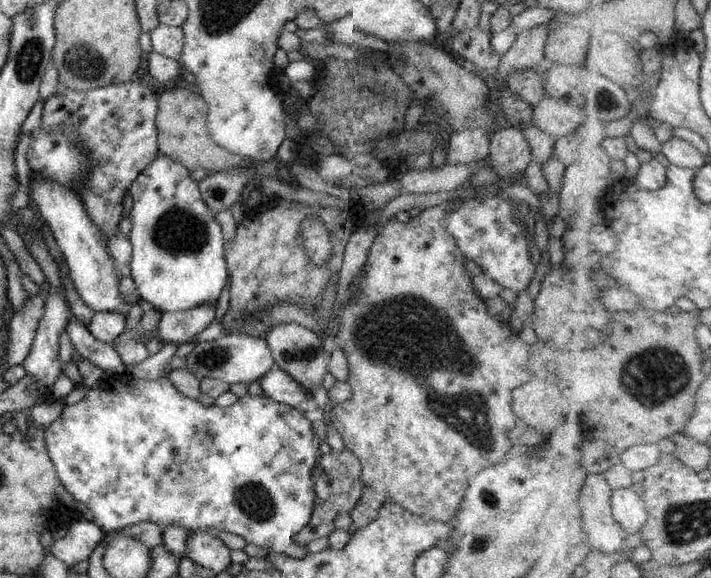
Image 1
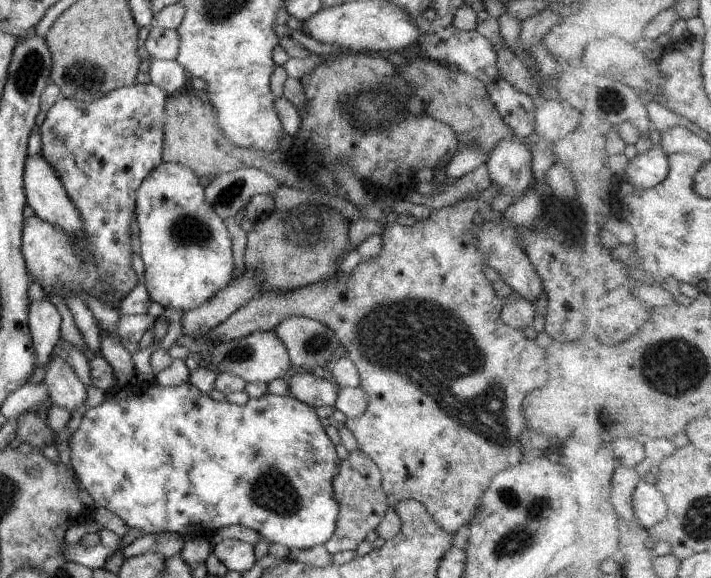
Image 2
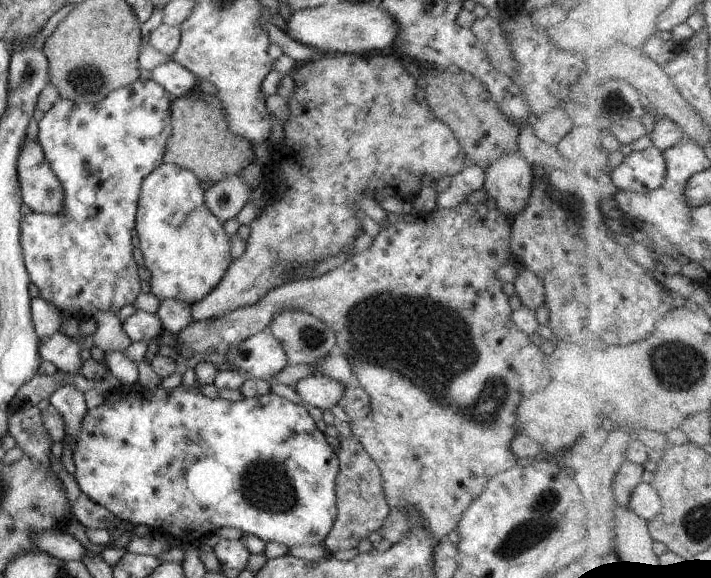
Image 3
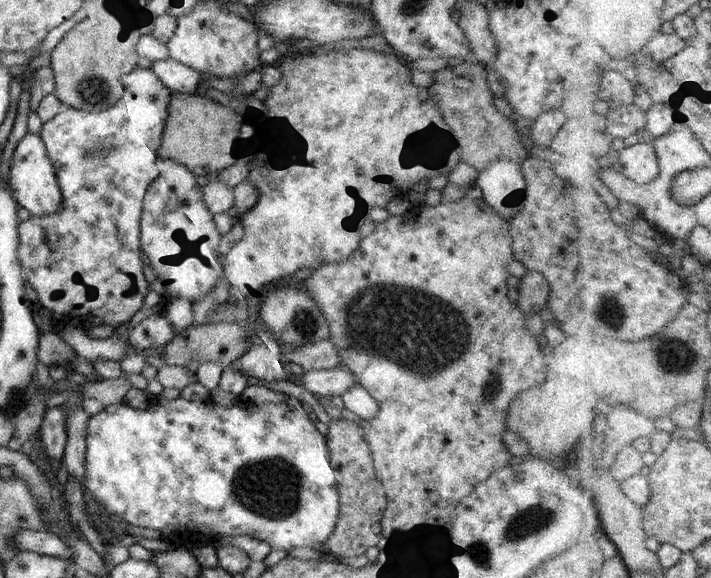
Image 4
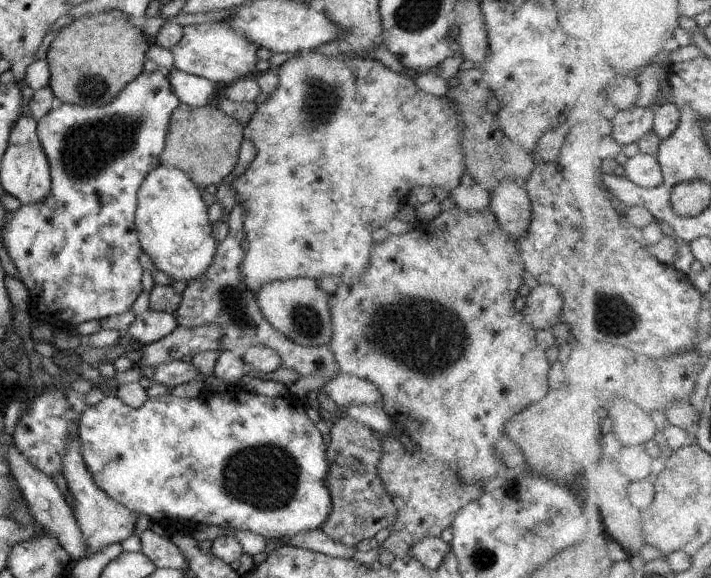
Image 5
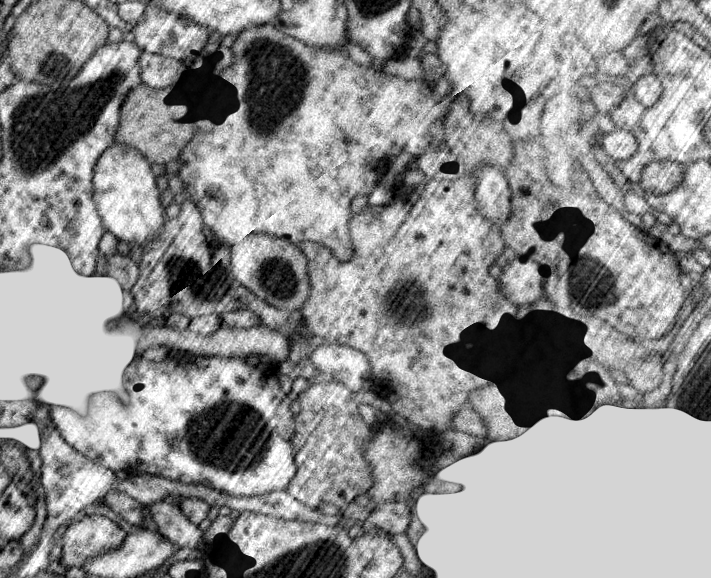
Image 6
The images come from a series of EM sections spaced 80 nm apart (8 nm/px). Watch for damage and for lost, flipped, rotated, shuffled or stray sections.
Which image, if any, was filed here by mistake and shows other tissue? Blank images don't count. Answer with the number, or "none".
none

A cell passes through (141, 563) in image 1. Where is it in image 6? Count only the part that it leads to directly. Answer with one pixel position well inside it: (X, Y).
(90, 535)

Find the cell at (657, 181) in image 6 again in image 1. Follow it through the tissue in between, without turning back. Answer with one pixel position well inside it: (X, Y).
(710, 187)

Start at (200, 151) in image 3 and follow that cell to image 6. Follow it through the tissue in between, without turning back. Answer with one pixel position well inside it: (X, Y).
(158, 122)

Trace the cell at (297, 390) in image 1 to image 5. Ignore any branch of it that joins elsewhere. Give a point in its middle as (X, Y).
(345, 390)

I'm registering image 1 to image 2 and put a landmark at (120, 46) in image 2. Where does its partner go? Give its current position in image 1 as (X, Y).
(122, 39)

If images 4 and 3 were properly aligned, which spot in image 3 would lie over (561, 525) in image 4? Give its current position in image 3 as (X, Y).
(565, 532)

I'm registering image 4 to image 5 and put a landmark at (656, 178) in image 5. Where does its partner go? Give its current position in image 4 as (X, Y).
(652, 171)

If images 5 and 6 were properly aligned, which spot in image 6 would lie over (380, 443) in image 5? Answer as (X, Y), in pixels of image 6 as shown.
(351, 410)

